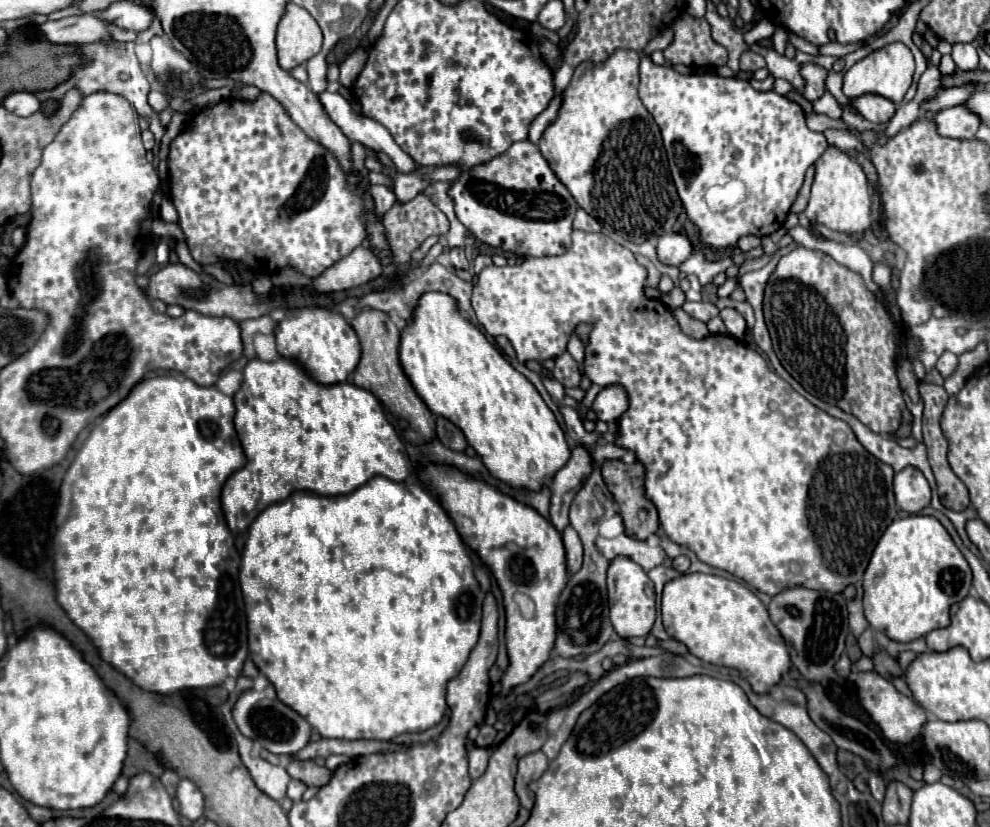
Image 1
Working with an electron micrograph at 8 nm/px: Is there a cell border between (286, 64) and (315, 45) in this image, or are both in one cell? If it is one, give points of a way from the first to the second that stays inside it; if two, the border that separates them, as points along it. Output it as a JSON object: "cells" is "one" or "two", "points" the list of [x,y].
{"cells":"one","points":[[293,45]]}

